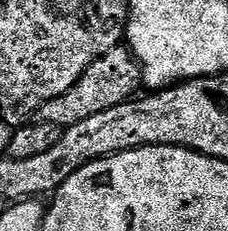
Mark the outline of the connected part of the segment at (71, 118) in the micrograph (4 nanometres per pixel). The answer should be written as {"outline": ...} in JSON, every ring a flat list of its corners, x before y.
{"outline":[[119,44,113,47,113,51,105,51,101,59,97,59,65,91,65,95,57,95,57,99,49,99,35,113,34,120,41,123,53,123,58,129,68,129,77,123,82,123,85,119,90,119,92,115,97,115,101,111,109,111,109,107,117,107,121,103,132,100,140,92,141,74,139,62,127,48,126,44]]}

